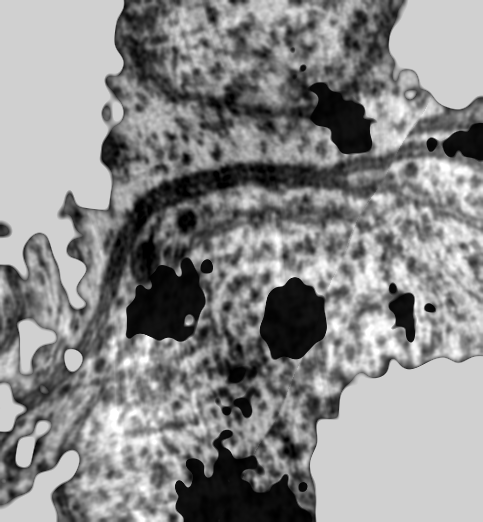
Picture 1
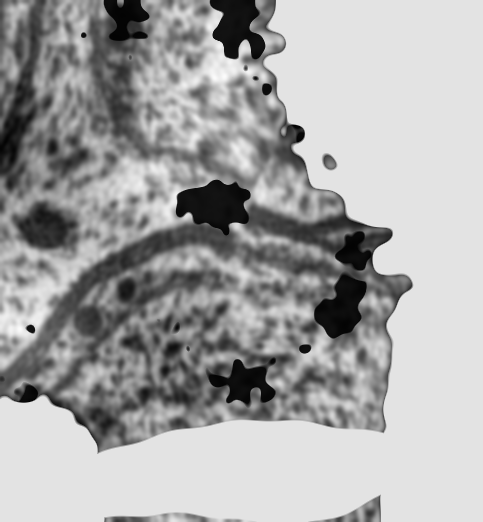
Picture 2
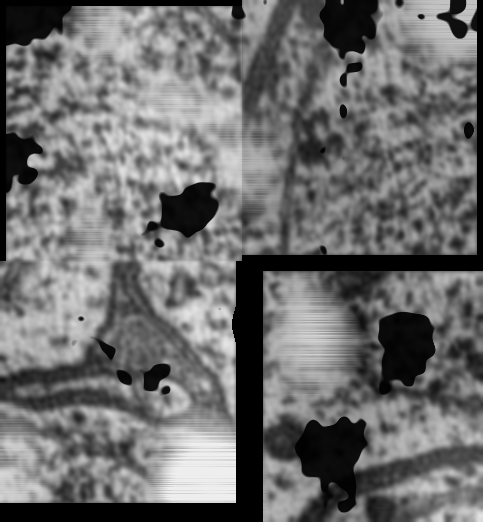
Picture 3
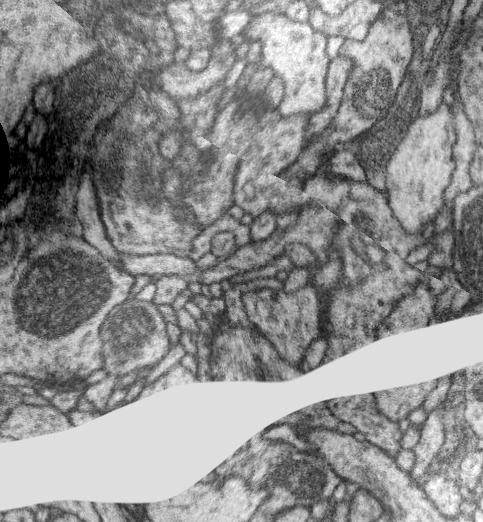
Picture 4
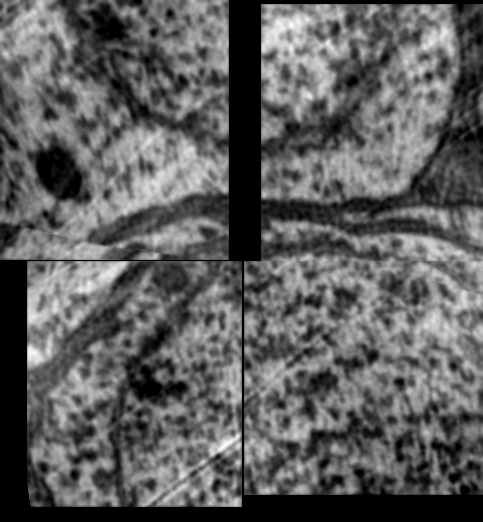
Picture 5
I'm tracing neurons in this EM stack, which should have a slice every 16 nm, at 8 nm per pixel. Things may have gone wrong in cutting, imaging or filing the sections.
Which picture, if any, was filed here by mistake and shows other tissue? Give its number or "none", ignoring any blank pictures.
4

